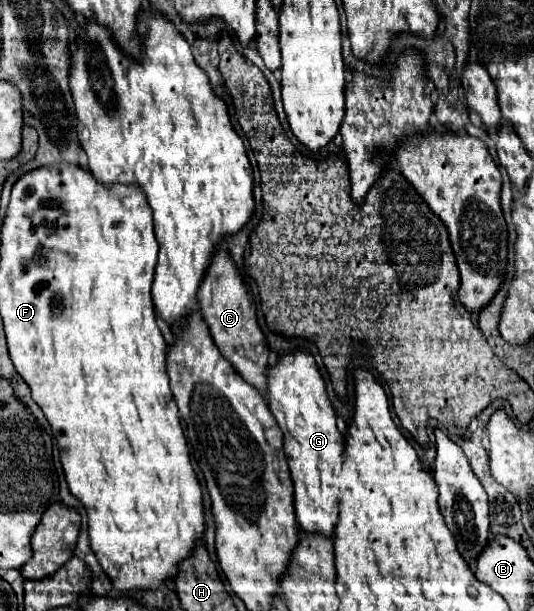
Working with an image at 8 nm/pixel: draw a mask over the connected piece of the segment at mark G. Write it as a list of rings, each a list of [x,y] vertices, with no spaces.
[[[295,351],[279,359],[275,367],[269,367],[269,409],[275,415],[285,441],[285,457],[295,483],[295,513],[299,527],[313,535],[325,535],[333,539],[339,497],[335,487],[335,467],[345,453],[343,435],[337,429],[337,417],[325,391],[323,377],[309,355],[309,351]]]

